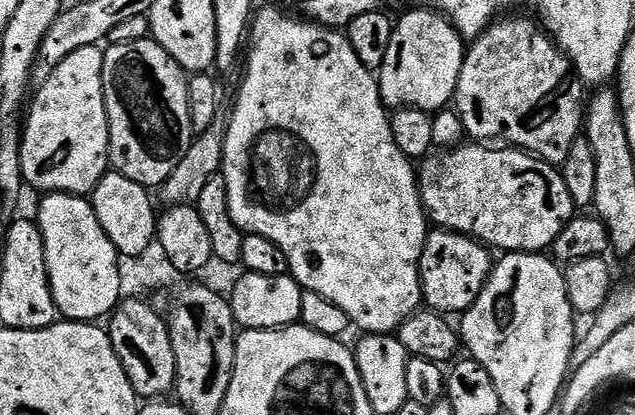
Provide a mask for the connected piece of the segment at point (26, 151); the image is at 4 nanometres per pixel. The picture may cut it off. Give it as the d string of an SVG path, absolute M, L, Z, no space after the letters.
M100 46L84 47L83 49L75 49L75 53L71 53L67 57L63 57L63 61L59 61L56 69L46 77L40 84L41 87L32 96L31 102L27 107L27 115L29 111L29 120L26 118L23 123L23 134L21 137L21 164L23 165L23 177L28 186L33 186L38 193L61 192L63 194L71 194L78 196L88 196L97 187L97 182L103 178L110 170L109 161L109 122L107 121L107 109L105 108L105 98L103 97L103 61L105 60L105 51Z

